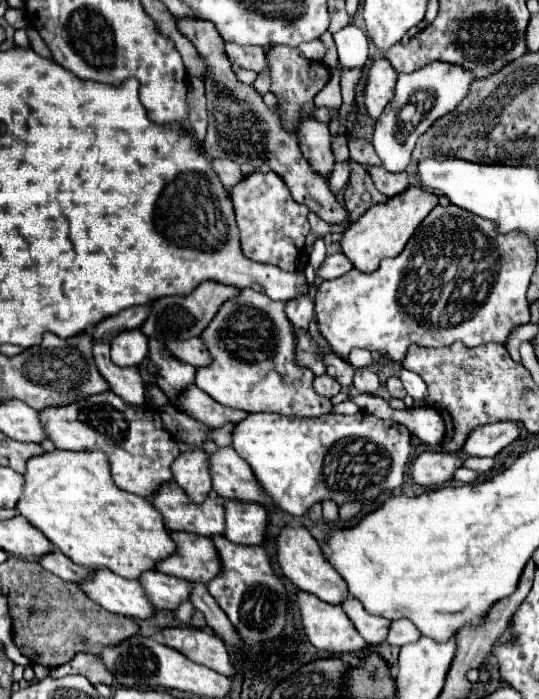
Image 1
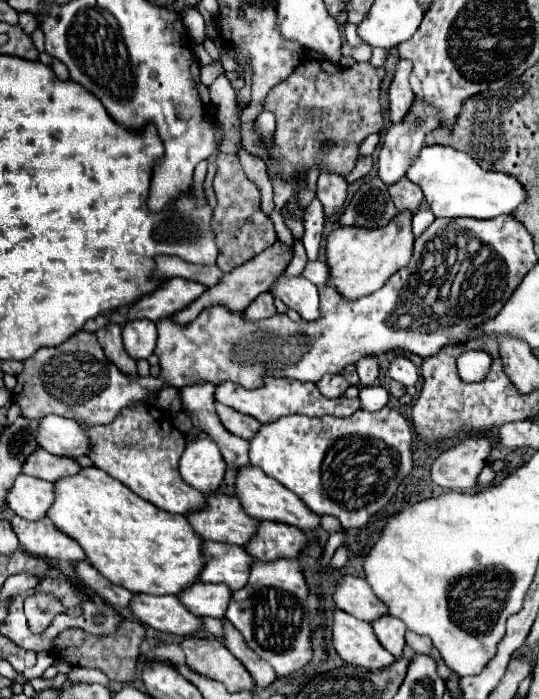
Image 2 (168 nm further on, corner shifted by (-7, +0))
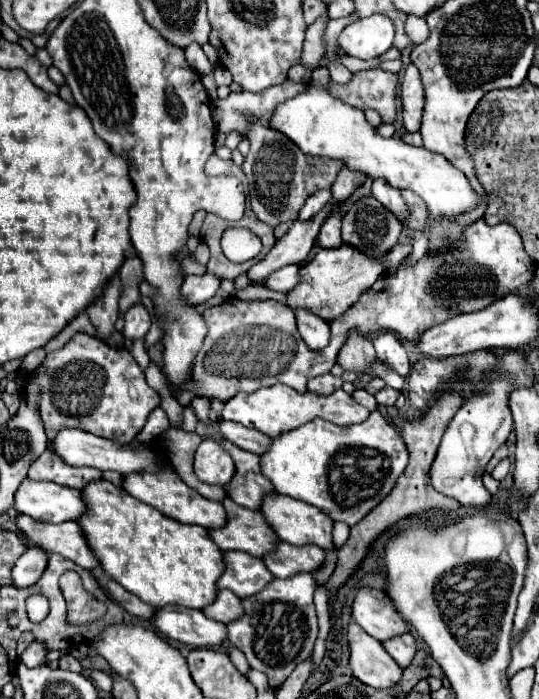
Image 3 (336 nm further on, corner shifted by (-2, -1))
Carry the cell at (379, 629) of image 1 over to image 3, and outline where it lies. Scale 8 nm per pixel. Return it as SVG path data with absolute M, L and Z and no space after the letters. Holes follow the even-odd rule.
M407 631L403 635L397 635L395 639L387 639L387 643L383 643L383 647L387 649L387 653L401 665L401 667L407 667L417 651L415 647L415 639L413 635Z

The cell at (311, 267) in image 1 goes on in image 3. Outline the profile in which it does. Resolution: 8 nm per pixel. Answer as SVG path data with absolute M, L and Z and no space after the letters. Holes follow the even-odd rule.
M323 189L323 191L315 191L313 195L307 197L303 209L299 211L299 221L307 221L307 219L313 219L327 203L331 201L331 191Z

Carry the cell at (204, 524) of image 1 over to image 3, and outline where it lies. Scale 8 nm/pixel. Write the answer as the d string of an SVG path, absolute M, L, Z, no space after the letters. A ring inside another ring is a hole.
M225 497L223 507L227 523L217 529L209 529L209 537L221 551L245 551L255 557L263 557L275 547L277 535L265 523L259 511L239 507L233 499Z

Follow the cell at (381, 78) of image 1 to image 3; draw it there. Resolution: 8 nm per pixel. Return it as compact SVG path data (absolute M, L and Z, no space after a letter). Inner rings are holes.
M411 63L405 69L401 81L401 103L403 103L403 125L407 131L419 131L423 111L423 85L417 67Z

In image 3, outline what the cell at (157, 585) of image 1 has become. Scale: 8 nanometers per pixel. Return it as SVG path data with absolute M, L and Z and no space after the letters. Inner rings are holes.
M219 589L217 591L217 597L211 605L203 607L201 609L207 617L215 619L215 621L221 621L221 623L229 623L229 621L235 621L243 615L243 607L241 607L241 599L227 591L227 589Z

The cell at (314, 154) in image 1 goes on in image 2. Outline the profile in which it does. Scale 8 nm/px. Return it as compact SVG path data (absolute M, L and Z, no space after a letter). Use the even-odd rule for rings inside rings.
M328 172L320 174L316 196L324 206L326 218L338 214L338 210L342 208L342 204L346 200L346 188L348 188L346 180L340 178L338 174L328 174Z

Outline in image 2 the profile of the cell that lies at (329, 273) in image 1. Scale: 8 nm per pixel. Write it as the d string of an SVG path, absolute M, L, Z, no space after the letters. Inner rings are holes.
M308 260L300 276L306 278L306 280L310 280L312 284L316 284L316 286L320 288L320 286L328 284L328 278L330 278L330 274L328 274L328 264L326 264L326 262L310 262L310 260Z

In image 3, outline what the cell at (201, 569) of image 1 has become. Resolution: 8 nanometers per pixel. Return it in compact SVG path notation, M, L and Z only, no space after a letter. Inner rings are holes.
M225 551L223 561L225 571L217 581L217 587L231 589L241 599L255 595L269 579L273 579L259 557L251 557L243 551Z

